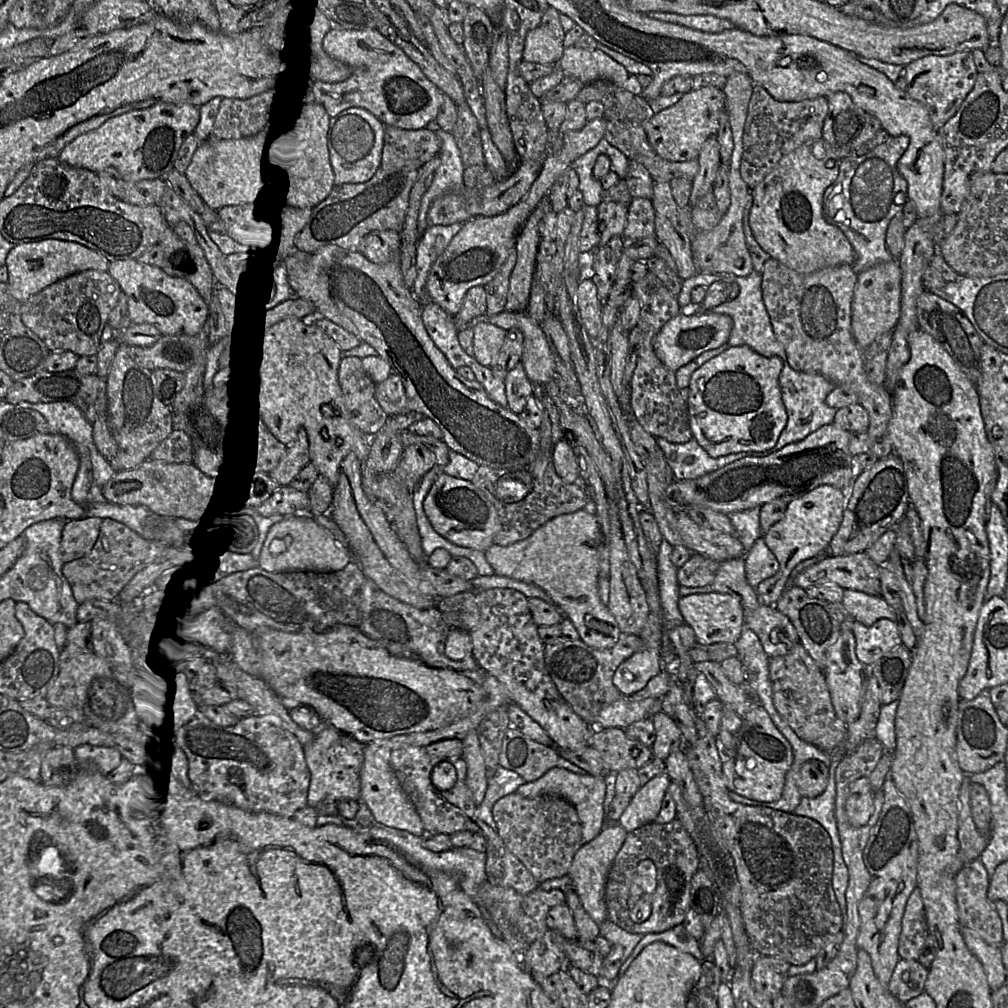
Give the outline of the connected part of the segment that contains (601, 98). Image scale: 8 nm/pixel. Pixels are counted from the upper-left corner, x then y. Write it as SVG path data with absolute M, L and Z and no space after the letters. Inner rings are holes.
M596 80L585 83L578 93L577 99L583 104L600 102L604 107L605 136L613 146L622 151L631 160L643 165L655 182L670 182L674 178L686 178L693 181L699 171L697 159L684 162L672 162L661 158L648 141L645 123L655 113L649 101L640 95L626 90L623 86L607 80Z

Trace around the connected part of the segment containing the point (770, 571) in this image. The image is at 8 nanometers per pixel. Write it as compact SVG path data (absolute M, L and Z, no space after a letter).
M763 537L755 540L744 560L746 579L755 589L761 581L779 571L779 562Z

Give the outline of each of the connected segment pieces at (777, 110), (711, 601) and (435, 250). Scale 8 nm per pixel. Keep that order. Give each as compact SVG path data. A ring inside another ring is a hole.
M754 85L742 138L743 154L740 174L752 189L775 167L780 159L809 140L822 138L828 102L820 97L800 102L780 102L762 86Z
M714 591L696 593L681 596L678 601L678 607L684 622L693 628L696 640L702 644L734 643L745 628L745 610L739 595Z
M456 223L447 226L429 226L419 236L415 251L416 279L410 289L417 301L425 302L425 282L430 268L451 239L458 233L461 225Z

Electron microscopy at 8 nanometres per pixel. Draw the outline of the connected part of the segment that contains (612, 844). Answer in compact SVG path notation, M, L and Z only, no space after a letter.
M620 825L605 826L598 836L582 845L576 852L571 864L568 875L572 880L573 889L576 891L586 912L597 924L601 924L608 919L605 902L607 877L627 834L628 832Z

